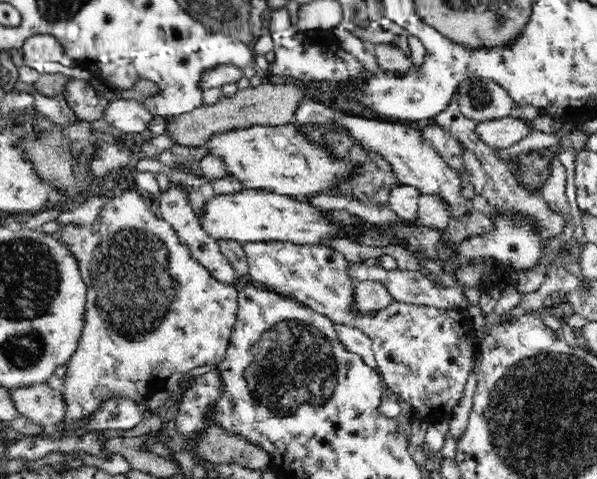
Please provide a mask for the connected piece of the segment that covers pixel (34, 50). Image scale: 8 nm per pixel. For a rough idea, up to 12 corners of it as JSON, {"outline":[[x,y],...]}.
{"outline":[[29,35],[22,43],[27,59],[71,65],[50,35]]}

